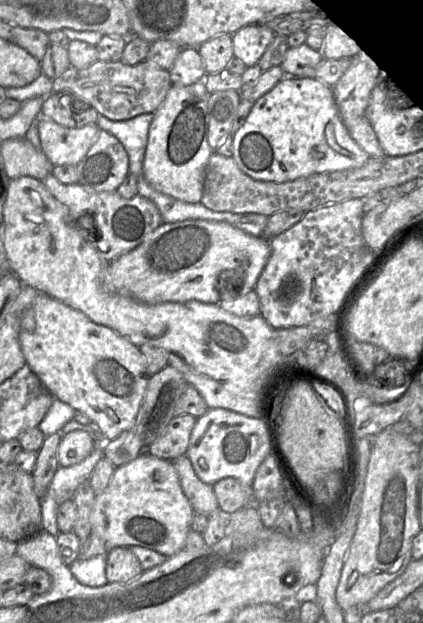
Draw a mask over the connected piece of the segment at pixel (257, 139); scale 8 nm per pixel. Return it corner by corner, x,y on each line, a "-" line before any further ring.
285,76
255,102
244,125
233,135
232,157
238,168
252,179
276,183
317,173
360,168
370,158
343,123
332,87
315,78
290,76

